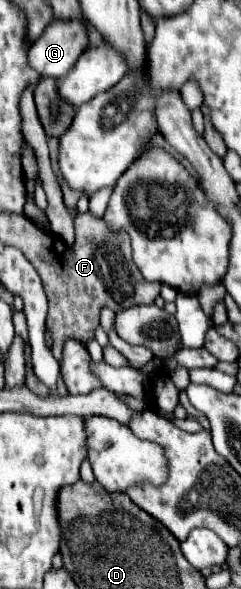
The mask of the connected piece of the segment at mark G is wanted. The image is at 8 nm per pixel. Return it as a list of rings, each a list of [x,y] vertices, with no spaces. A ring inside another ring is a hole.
[[[52,20],[44,34],[32,42],[28,62],[42,76],[64,78],[88,48],[88,32],[82,20]]]

